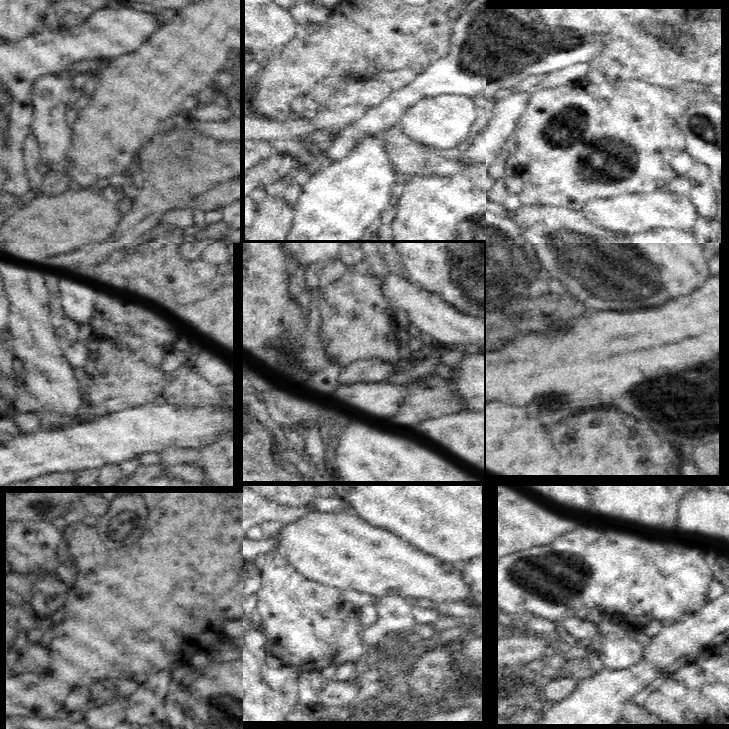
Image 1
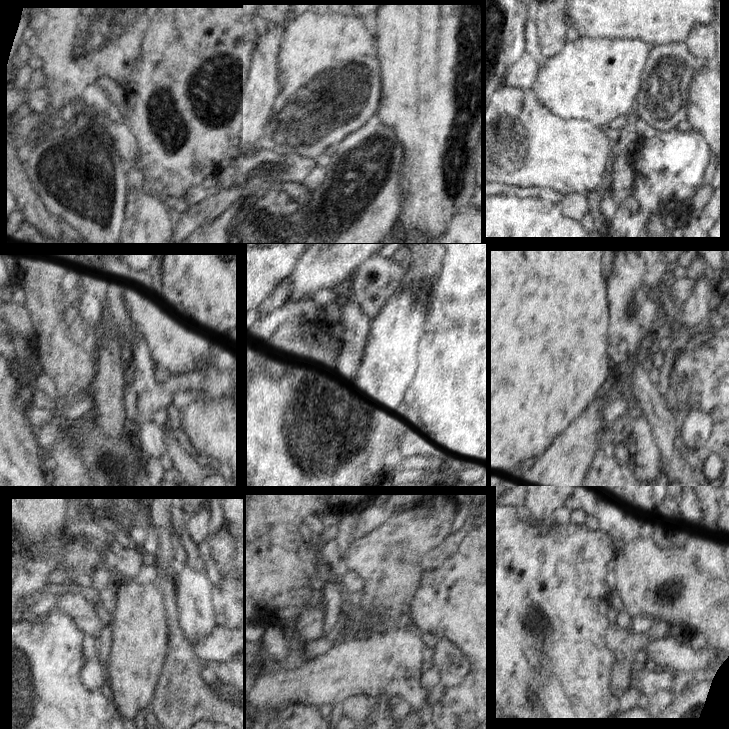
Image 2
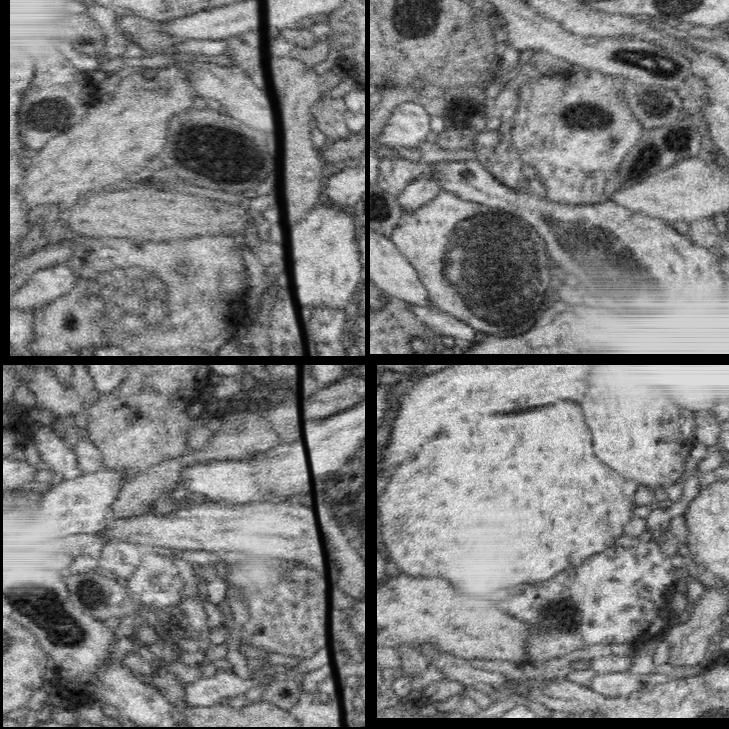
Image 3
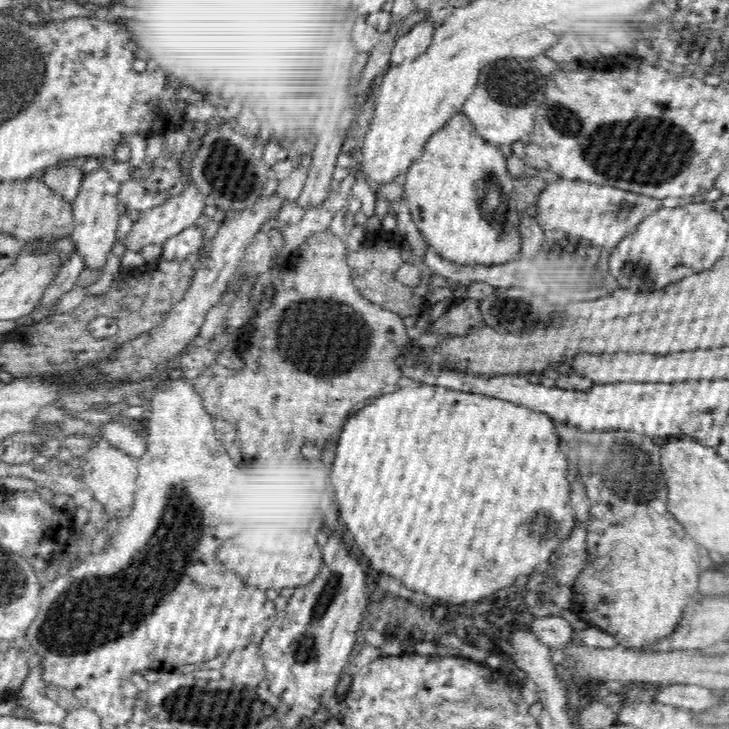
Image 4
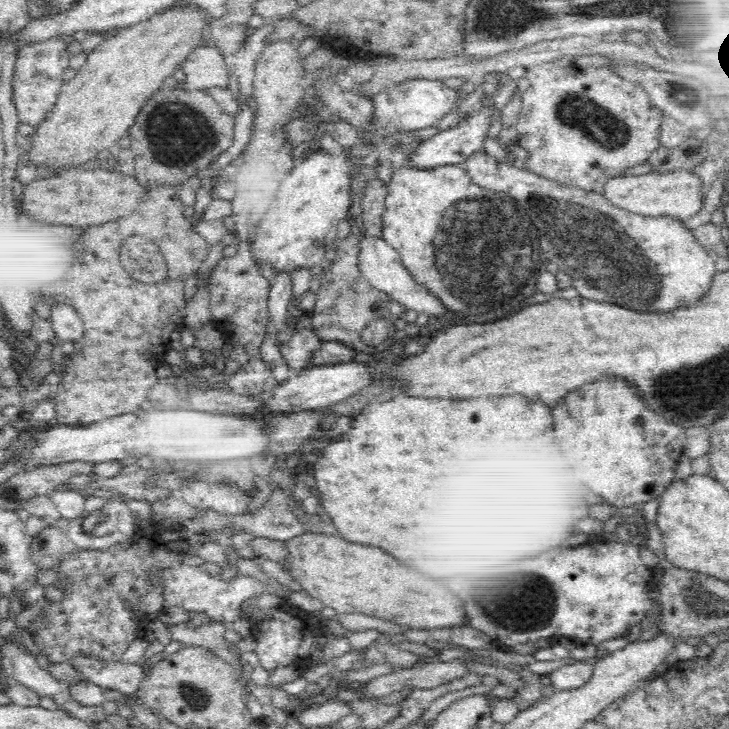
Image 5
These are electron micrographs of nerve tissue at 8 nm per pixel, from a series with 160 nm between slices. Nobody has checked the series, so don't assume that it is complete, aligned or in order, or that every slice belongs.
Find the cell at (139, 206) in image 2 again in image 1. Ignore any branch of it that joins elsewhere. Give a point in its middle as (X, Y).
(444, 122)

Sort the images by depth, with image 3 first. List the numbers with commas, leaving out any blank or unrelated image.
3, 5, 1, 2, 4

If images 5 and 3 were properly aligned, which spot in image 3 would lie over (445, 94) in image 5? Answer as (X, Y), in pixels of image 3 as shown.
(432, 117)

